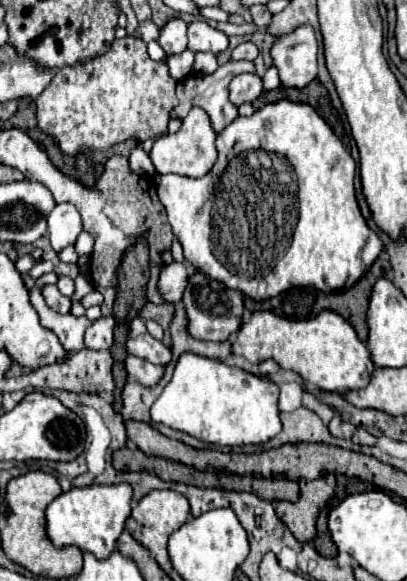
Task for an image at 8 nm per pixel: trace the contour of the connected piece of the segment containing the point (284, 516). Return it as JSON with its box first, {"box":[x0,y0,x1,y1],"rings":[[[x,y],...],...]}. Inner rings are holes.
{"box":[276,475,336,543],"rings":[[[324,475],[312,483],[300,481],[300,499],[296,503],[278,501],[276,515],[288,525],[300,543],[316,537],[316,519],[320,509],[332,499],[336,489],[336,475]]]}

